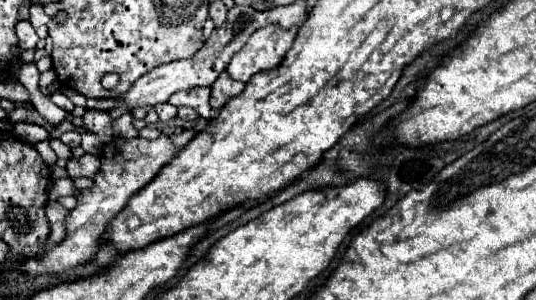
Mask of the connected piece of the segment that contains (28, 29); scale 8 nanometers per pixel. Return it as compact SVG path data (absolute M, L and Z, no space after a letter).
M28 20L18 22L16 26L16 34L18 34L18 44L22 50L34 50L36 42L38 42L38 34L34 32L32 24Z

